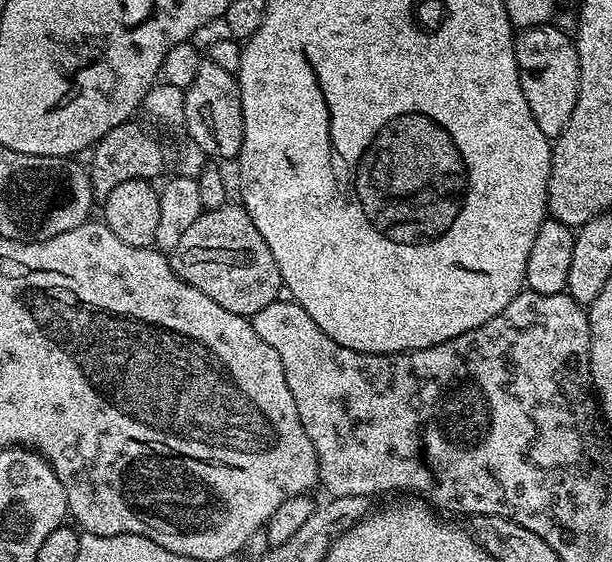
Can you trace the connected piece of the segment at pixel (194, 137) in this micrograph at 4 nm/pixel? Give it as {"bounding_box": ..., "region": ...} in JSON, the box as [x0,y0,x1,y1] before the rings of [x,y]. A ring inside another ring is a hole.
{"bounding_box":[184,61,243,159],"region":[[[202,61],[195,80],[185,90],[184,128],[189,129],[188,141],[210,159],[236,159],[243,144],[243,104],[241,89],[235,75],[223,72],[219,64]]]}

